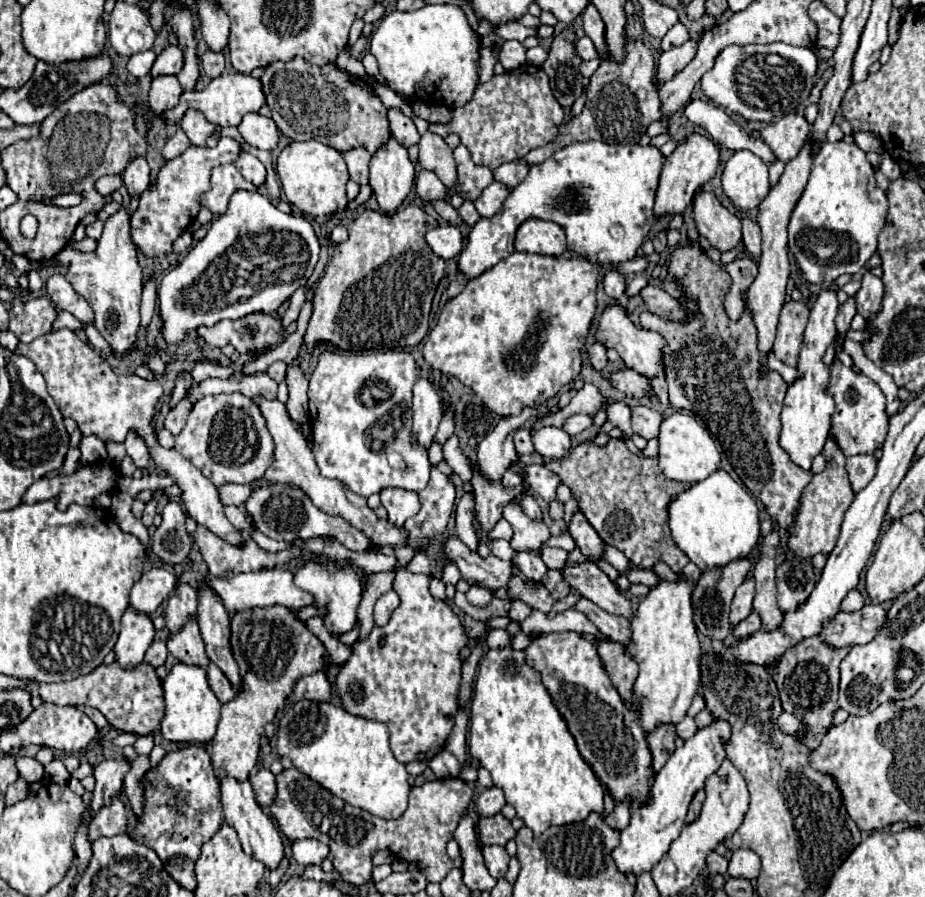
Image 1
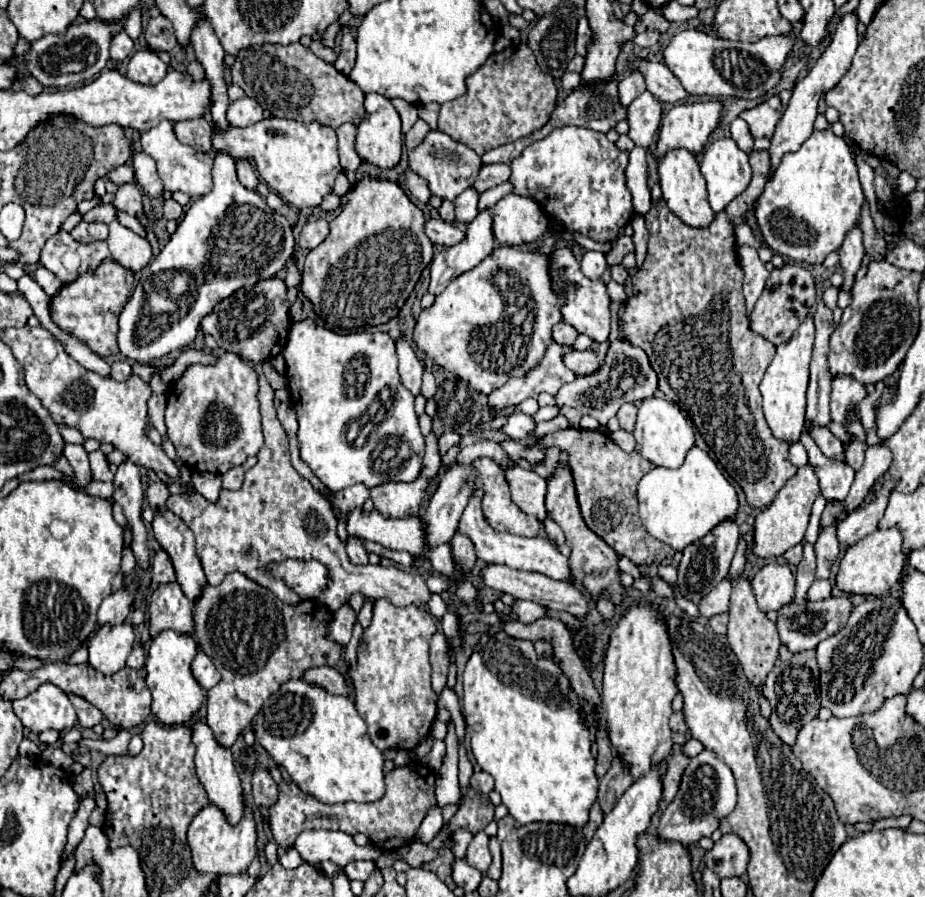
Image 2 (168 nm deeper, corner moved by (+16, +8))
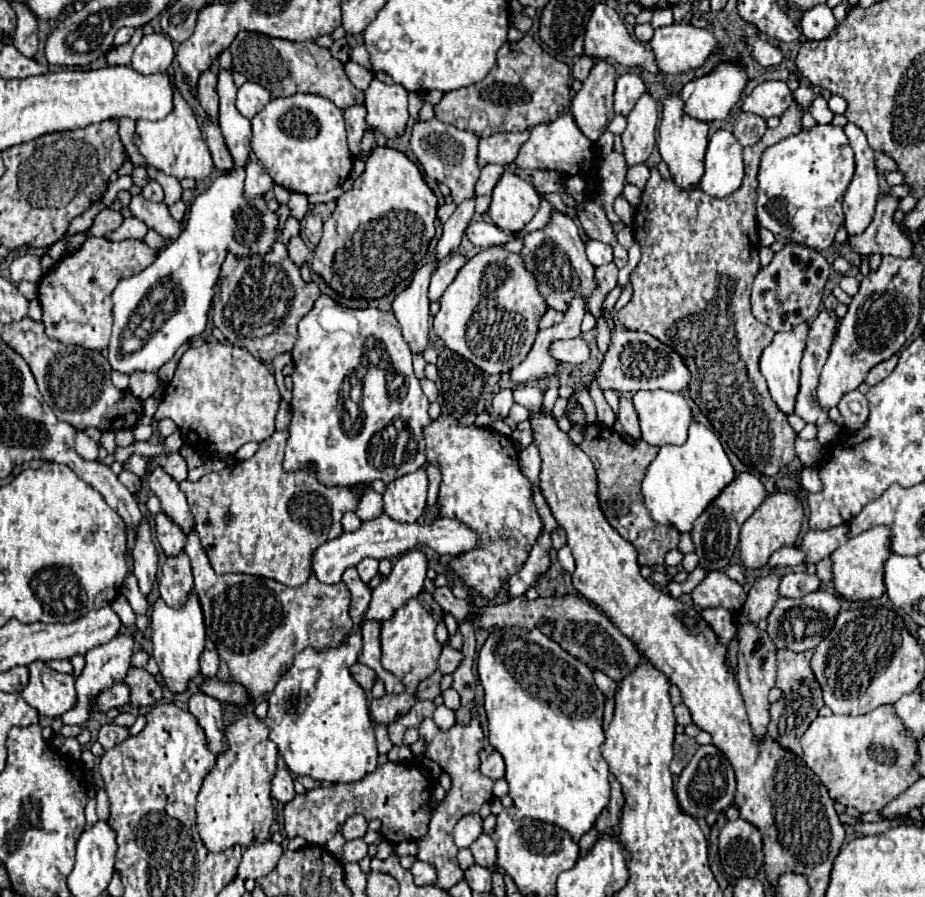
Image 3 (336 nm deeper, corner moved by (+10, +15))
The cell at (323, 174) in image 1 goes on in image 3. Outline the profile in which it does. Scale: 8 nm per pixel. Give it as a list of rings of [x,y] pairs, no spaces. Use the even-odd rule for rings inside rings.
[[[294,93],[290,97],[272,99],[252,119],[252,151],[278,185],[304,195],[326,193],[342,185],[346,177],[350,177],[354,163],[346,143],[342,109],[330,99],[314,93]]]

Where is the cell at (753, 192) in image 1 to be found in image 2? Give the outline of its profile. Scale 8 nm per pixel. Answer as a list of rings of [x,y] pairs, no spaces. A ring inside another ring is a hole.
[[[720,138],[712,144],[706,146],[702,154],[702,176],[706,178],[708,184],[708,202],[714,212],[722,212],[726,204],[730,204],[738,194],[742,194],[750,180],[752,180],[752,170],[750,170],[750,156],[738,148],[738,144],[732,138]]]

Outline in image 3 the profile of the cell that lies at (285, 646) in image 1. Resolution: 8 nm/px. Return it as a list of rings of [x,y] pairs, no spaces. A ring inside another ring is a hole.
[[[196,529],[186,535],[184,551],[192,561],[194,591],[202,601],[206,635],[216,645],[220,659],[228,663],[232,681],[246,685],[250,701],[270,693],[282,677],[282,669],[290,669],[302,649],[338,647],[352,629],[350,591],[342,581],[326,585],[310,575],[304,585],[286,587],[266,577],[216,575]]]

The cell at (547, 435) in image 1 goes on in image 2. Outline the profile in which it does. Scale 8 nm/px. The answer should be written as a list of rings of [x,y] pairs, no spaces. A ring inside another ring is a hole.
[[[516,412],[508,418],[508,424],[501,428],[499,431],[504,432],[506,436],[510,436],[512,440],[518,440],[518,442],[524,442],[536,428],[536,422],[532,416],[528,414],[522,414],[522,412]]]

